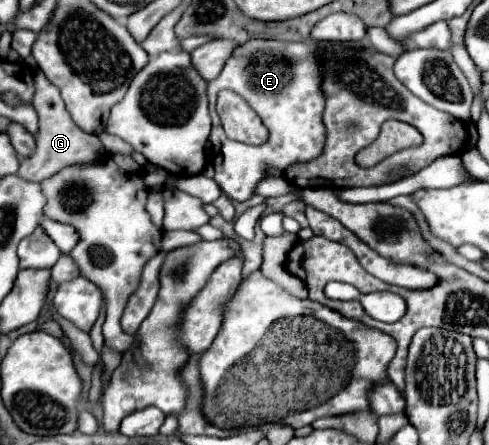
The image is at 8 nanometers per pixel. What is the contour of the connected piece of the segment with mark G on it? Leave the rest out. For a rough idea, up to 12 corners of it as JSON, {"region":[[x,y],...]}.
{"region":[[40,70],[32,104],[40,118],[36,152],[20,162],[28,182],[104,150],[80,132],[58,88]]}

